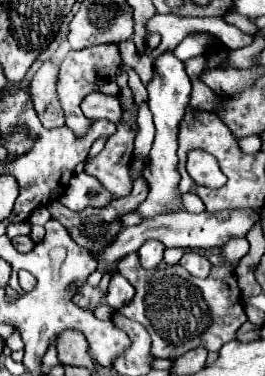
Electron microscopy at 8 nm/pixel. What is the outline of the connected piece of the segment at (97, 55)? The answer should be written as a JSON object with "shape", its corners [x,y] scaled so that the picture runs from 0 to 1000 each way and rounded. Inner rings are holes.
{"shape":[[[362,120],[362,125],[325,125],[325,130],[302,130],[302,136],[264,136],[242,162],[226,168],[226,210],[219,210],[219,263],[234,274],[234,290],[242,290],[242,306],[249,306],[249,332],[309,359],[325,348],[325,338],[347,327],[340,316],[317,311],[317,301],[302,295],[302,269],[362,242],[370,231],[362,226],[408,226],[408,210],[430,215],[438,194],[460,189],[468,173],[445,152],[445,125],[438,120]],[[400,194],[408,205],[392,205],[392,221],[377,215],[377,199]]]}

